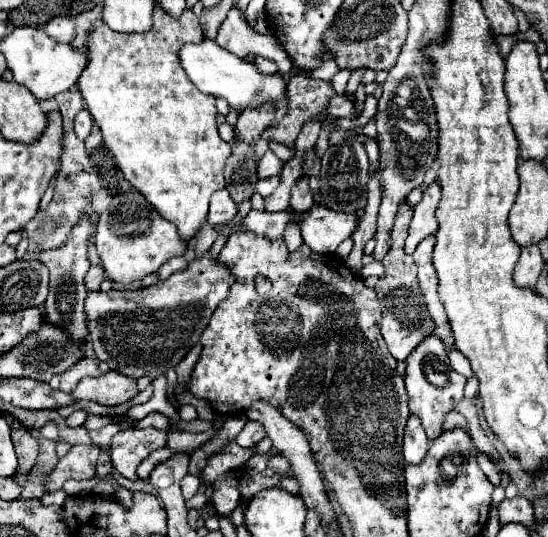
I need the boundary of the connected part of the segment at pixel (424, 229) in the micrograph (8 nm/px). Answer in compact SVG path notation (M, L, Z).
M431 184L425 188L423 192L423 200L413 208L413 218L409 224L409 234L405 240L405 252L413 254L417 244L425 238L425 236L433 236L439 228L437 216L435 216L435 208L439 204L441 198L441 188L439 184Z

